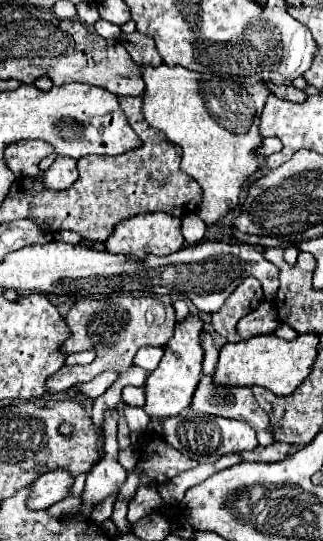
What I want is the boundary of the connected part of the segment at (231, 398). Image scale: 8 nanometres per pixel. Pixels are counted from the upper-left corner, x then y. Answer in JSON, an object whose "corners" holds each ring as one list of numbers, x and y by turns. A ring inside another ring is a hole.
{"corners":[[201,376,191,408,201,414,245,420,258,432,270,424,270,419,257,404,249,388,225,388,211,384,209,376]]}

